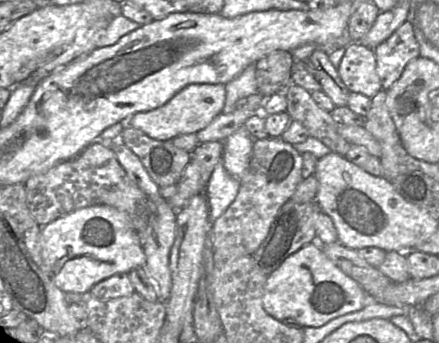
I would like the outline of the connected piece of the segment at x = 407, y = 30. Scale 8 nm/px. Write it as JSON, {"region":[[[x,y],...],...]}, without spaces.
{"region":[[[406,20],[373,51],[382,89],[388,90],[400,78],[407,64],[420,57],[413,24]]]}

